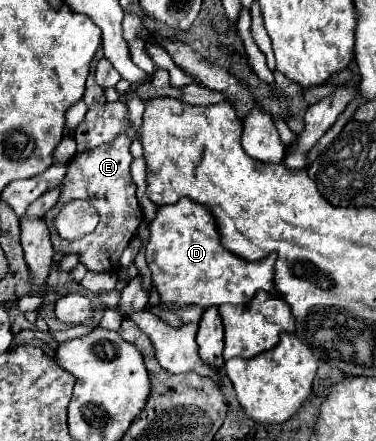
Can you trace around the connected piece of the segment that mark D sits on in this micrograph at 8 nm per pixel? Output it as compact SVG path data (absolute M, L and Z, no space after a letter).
M182 198L176 204L160 206L156 218L150 222L150 240L146 244L146 262L152 272L152 286L160 294L162 304L168 306L220 306L244 304L258 290L276 294L274 290L274 260L268 256L258 262L246 262L228 252L220 244L216 222L208 208Z

